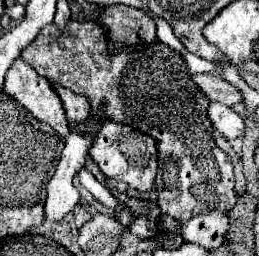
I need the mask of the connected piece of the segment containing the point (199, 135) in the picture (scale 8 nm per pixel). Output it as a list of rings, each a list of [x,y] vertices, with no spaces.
[[[71,21],[71,23],[67,25],[67,29],[65,29],[63,35],[61,35],[61,31],[57,29],[55,23],[43,27],[41,33],[37,35],[37,39],[21,53],[21,59],[27,61],[39,75],[47,77],[49,81],[55,81],[55,83],[59,83],[59,85],[63,85],[63,87],[67,87],[67,89],[71,89],[71,91],[75,91],[75,93],[81,93],[81,95],[89,97],[89,101],[91,101],[91,105],[93,105],[93,115],[97,115],[97,113],[99,113],[99,105],[105,103],[103,113],[101,113],[103,117],[113,119],[113,121],[119,121],[119,123],[127,123],[127,125],[131,125],[131,127],[137,127],[139,131],[143,131],[143,133],[147,133],[147,135],[151,135],[153,139],[157,139],[157,143],[159,143],[159,145],[157,145],[157,149],[159,149],[159,177],[157,177],[157,189],[155,189],[155,191],[157,191],[157,195],[159,195],[159,209],[161,209],[161,213],[167,213],[167,215],[171,215],[171,217],[175,217],[175,219],[179,219],[179,221],[183,223],[183,221],[189,221],[193,215],[199,215],[199,213],[205,213],[205,211],[213,211],[213,209],[217,209],[217,211],[229,211],[229,209],[235,205],[235,173],[233,173],[233,163],[231,163],[229,155],[223,153],[223,151],[213,143],[213,125],[211,125],[211,121],[207,119],[209,101],[207,101],[205,95],[199,93],[199,89],[197,89],[195,83],[191,81],[191,75],[189,75],[189,69],[187,69],[183,57],[179,57],[179,53],[175,53],[171,47],[167,47],[167,45],[163,45],[163,43],[139,45],[139,47],[131,47],[129,51],[131,51],[131,53],[119,53],[119,55],[113,55],[113,57],[111,57],[111,55],[107,53],[107,41],[105,41],[105,35],[103,35],[103,29],[101,29],[99,23],[95,23],[95,21],[85,21],[85,23],[81,23],[81,21]]]

